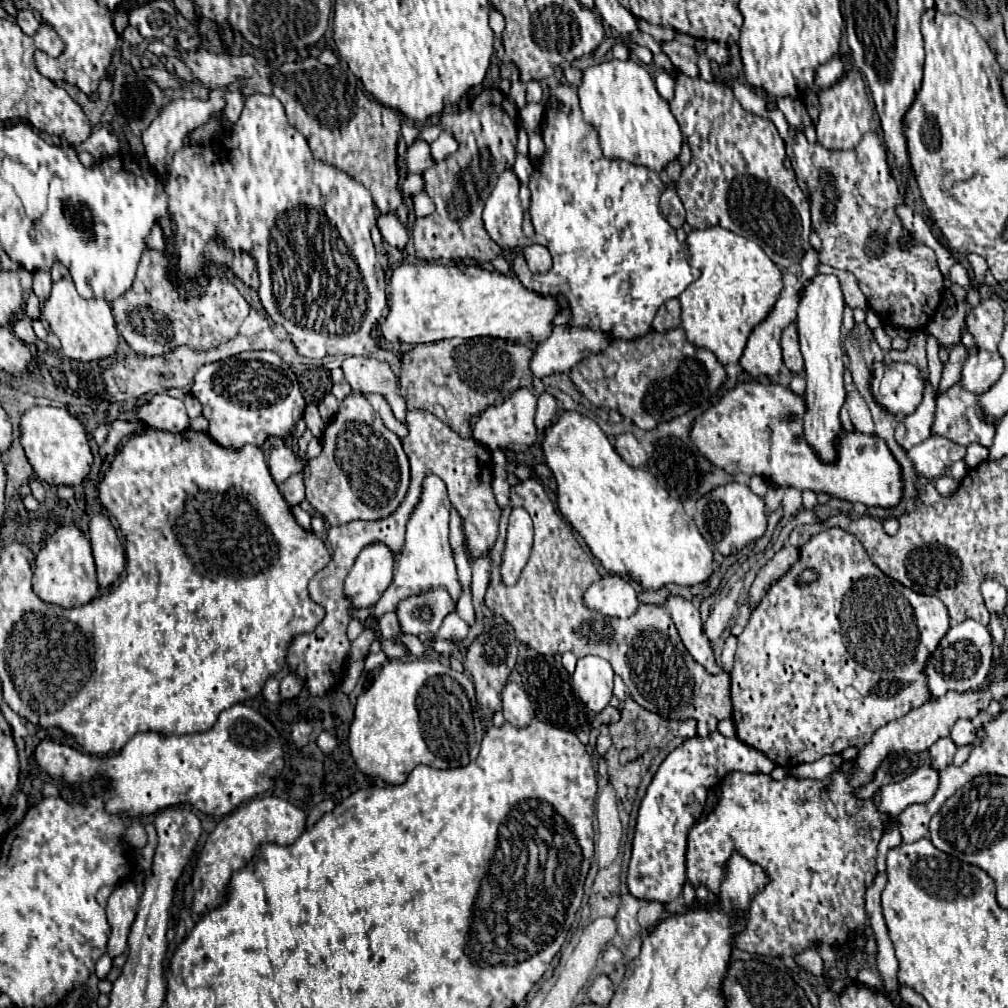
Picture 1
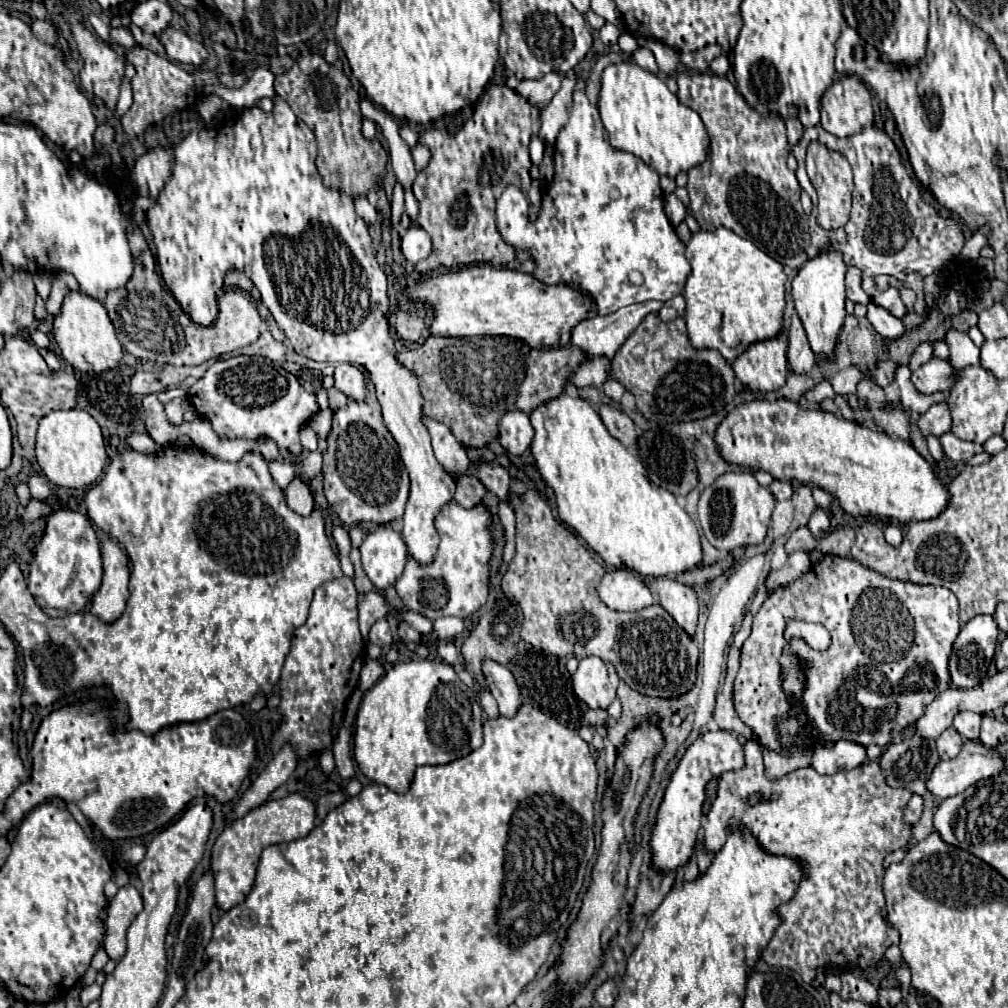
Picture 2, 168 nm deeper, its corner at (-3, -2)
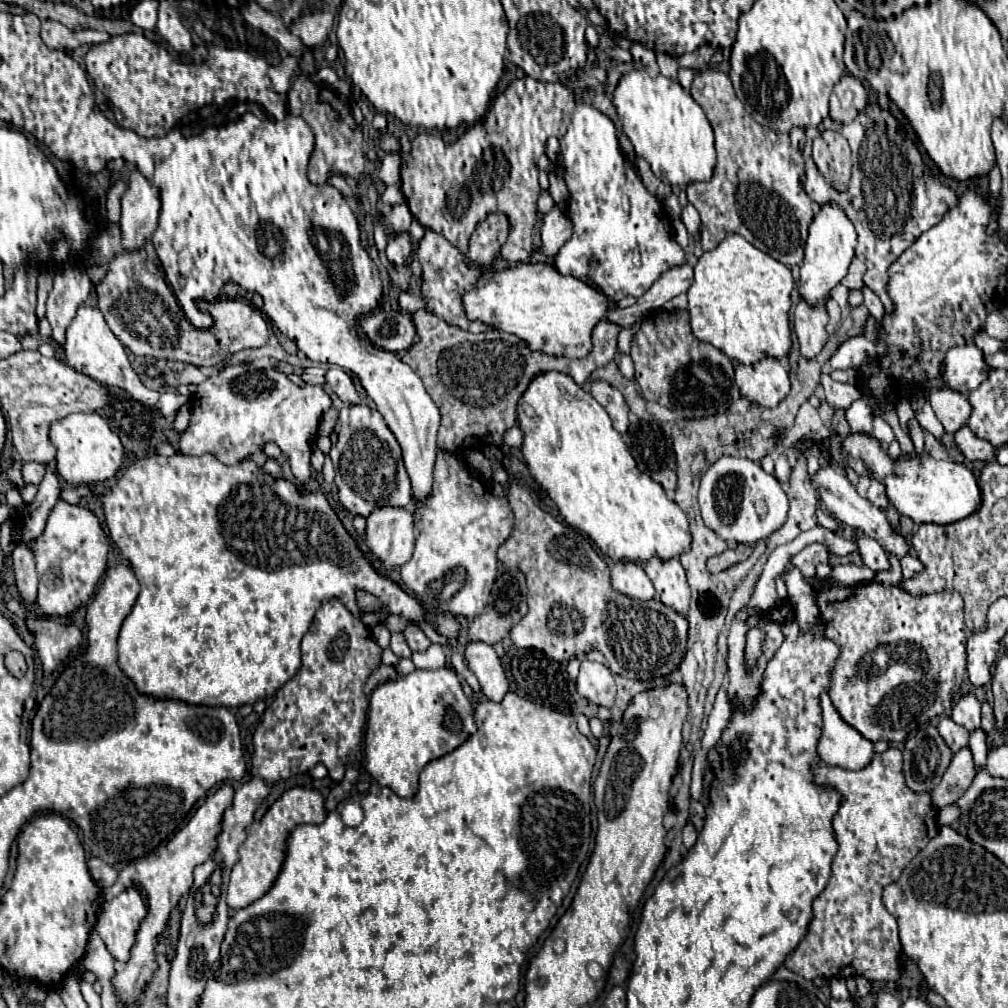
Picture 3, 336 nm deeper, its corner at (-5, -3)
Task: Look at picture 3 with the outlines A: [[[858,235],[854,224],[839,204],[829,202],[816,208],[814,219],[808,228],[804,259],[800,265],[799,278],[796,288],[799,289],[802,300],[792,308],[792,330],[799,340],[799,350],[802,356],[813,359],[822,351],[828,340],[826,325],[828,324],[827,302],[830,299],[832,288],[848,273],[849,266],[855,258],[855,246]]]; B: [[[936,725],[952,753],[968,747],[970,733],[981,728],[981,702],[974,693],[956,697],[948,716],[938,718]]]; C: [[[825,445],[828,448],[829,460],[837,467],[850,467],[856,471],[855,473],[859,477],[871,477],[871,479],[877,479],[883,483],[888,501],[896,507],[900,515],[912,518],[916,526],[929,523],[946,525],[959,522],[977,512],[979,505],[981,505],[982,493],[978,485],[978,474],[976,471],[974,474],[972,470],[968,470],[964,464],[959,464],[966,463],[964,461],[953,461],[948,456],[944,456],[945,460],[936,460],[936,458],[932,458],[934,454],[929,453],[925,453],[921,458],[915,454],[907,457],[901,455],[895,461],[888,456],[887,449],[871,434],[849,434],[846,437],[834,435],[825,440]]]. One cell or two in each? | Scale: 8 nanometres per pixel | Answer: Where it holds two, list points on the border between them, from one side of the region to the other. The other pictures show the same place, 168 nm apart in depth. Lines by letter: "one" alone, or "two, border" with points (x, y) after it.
A: two, border (802, 299), (811, 304), (827, 299)
B: two, border (949, 714), (956, 723), (959, 723), (971, 732)
C: one

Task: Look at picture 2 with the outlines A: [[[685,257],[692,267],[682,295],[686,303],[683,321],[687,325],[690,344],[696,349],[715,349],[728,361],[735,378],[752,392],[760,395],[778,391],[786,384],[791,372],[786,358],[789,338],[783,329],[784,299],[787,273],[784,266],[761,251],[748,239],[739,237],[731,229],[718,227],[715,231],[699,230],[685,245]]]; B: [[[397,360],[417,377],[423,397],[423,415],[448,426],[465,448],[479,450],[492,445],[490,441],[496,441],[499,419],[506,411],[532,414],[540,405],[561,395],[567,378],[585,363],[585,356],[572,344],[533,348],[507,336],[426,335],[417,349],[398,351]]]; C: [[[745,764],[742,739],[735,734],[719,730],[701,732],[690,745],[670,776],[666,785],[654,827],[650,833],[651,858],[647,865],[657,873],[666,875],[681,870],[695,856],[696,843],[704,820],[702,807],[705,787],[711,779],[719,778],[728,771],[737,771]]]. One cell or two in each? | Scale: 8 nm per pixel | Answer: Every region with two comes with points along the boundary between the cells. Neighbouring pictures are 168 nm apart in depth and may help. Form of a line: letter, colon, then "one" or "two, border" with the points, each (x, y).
A: two, border (781, 330), (774, 336), (752, 342), (732, 364)
B: one
C: one

